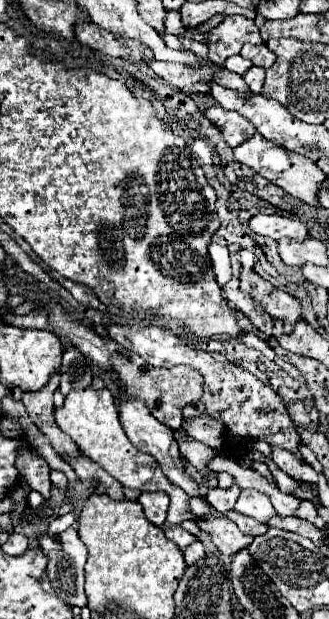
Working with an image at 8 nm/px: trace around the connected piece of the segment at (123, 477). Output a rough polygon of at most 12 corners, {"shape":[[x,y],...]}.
{"shape":[[110,389],[70,391],[58,427],[124,487],[170,495],[163,530],[188,495],[130,443]]}

